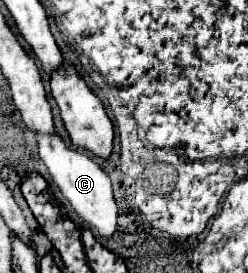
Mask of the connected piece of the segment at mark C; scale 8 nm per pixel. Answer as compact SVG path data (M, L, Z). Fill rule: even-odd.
M57 133L37 135L37 143L39 143L41 161L47 165L61 197L71 205L73 213L77 215L79 225L91 225L99 237L111 239L113 233L117 231L117 205L113 199L111 181L105 175L105 171L91 157L75 149L69 149Z

